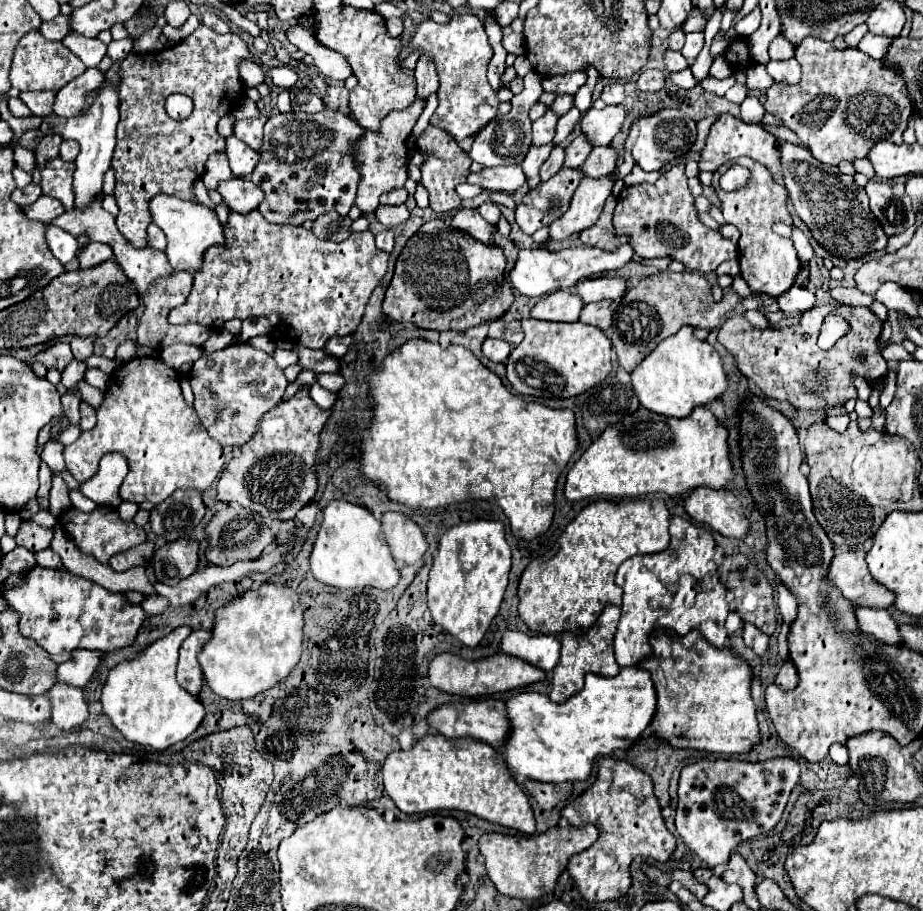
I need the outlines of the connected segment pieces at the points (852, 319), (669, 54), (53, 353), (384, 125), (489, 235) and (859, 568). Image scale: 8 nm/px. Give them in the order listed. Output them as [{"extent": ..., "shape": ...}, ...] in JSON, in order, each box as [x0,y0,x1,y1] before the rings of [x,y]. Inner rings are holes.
[{"extent":[717,303,885,411],"shape":[[[825,303],[803,313],[797,327],[755,329],[745,319],[745,315],[733,315],[719,327],[717,341],[733,353],[739,371],[755,385],[755,391],[759,391],[763,397],[789,401],[795,409],[829,411],[833,407],[845,405],[847,399],[857,399],[851,375],[857,375],[867,383],[879,383],[885,377],[885,359],[881,357],[881,351],[877,347],[881,329],[883,321],[867,307]],[[829,313],[837,313],[849,319],[851,333],[845,335],[829,351],[821,351],[817,347],[817,335],[823,317]],[[857,351],[863,351],[867,355],[865,363],[853,359],[853,353]]]},{"extent":[664,49,689,73],"shape":[[[670,49],[664,55],[665,67],[669,73],[679,72],[689,67],[687,60],[680,52],[671,51]]]},{"extent":[33,341,73,371],"shape":[[[59,341],[59,343],[47,347],[45,351],[41,351],[33,361],[41,361],[47,367],[55,367],[55,369],[63,371],[71,359],[73,359],[73,353],[71,353],[69,343],[61,343]]]},{"extent":[355,97,425,215],"shape":[[[415,97],[415,101],[407,109],[391,111],[381,121],[379,133],[365,131],[365,135],[357,143],[355,161],[357,161],[359,171],[361,171],[361,183],[359,183],[355,205],[365,215],[371,215],[379,207],[379,197],[383,193],[387,193],[391,189],[399,189],[399,187],[405,185],[405,181],[407,181],[407,147],[405,147],[405,141],[411,135],[411,131],[413,131],[417,119],[421,117],[423,109],[425,109],[425,103],[421,103],[421,99]]]},{"extent":[451,209,495,243],"shape":[[[459,209],[453,215],[451,225],[455,229],[461,229],[461,231],[469,233],[471,237],[479,239],[481,243],[491,243],[493,241],[495,227],[489,227],[489,223],[485,223],[485,219],[481,219],[477,209]]]},{"extent":[829,551,893,607],"shape":[[[839,551],[833,557],[829,569],[829,581],[841,589],[841,593],[861,607],[891,607],[893,591],[881,587],[867,569],[865,551]]]}]

